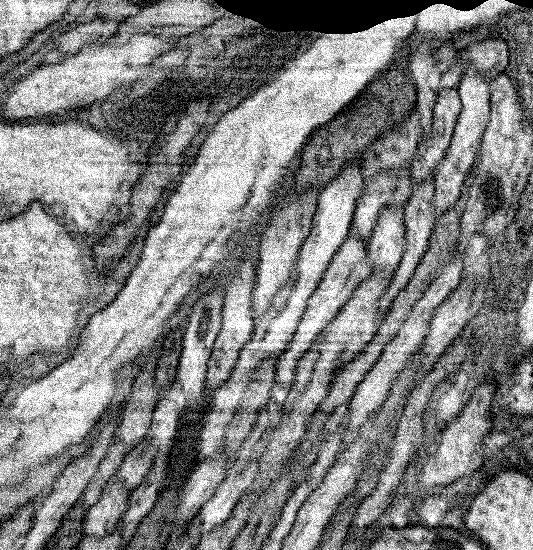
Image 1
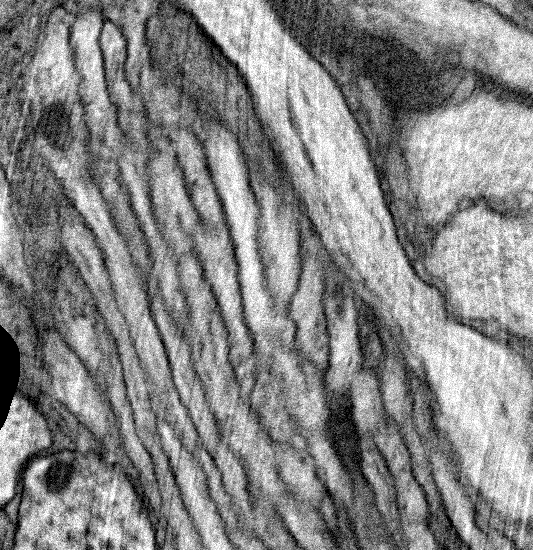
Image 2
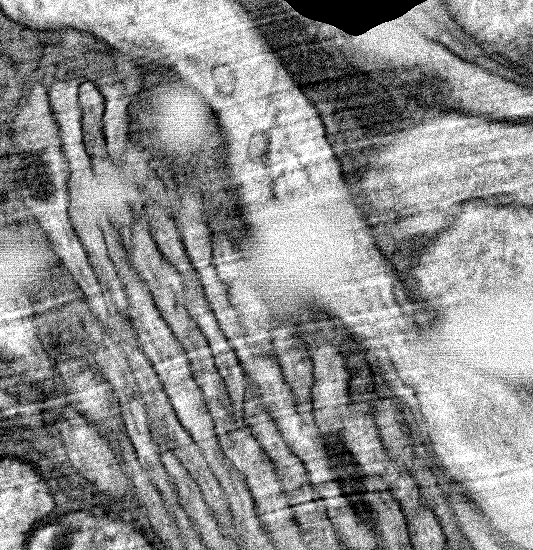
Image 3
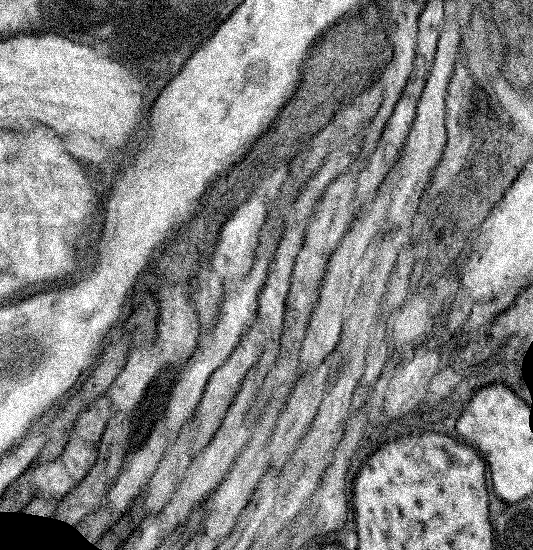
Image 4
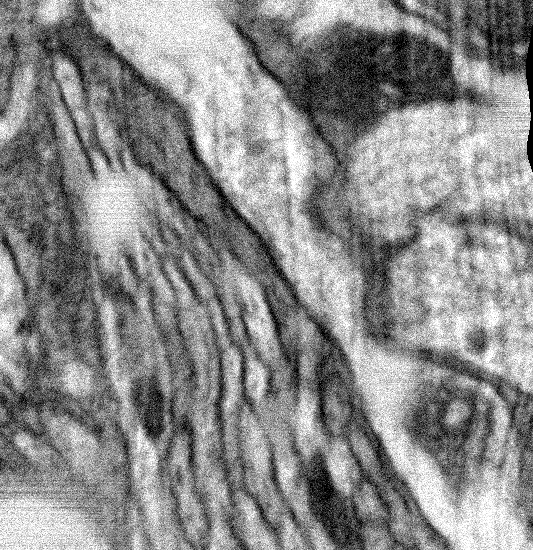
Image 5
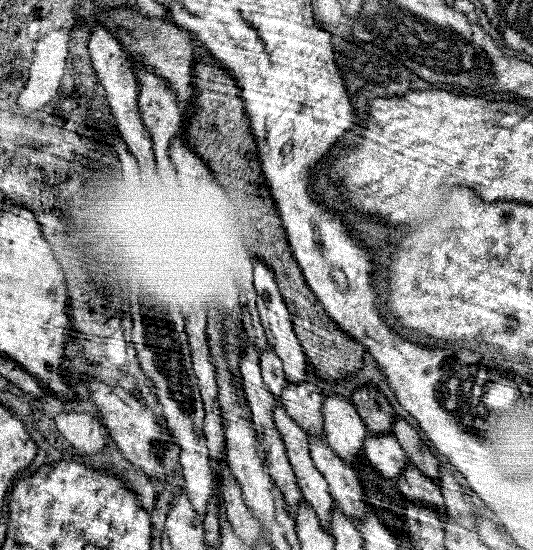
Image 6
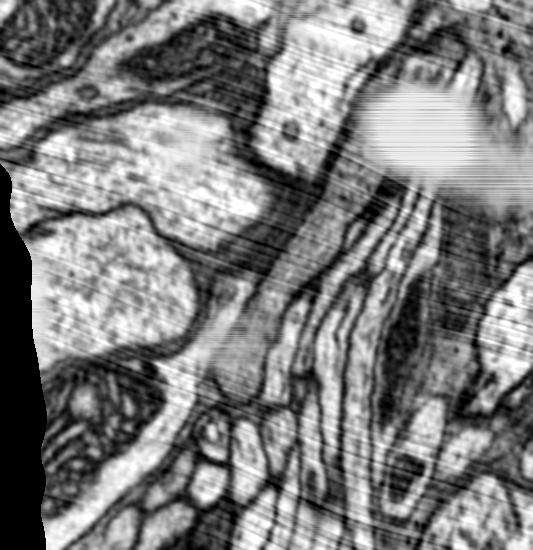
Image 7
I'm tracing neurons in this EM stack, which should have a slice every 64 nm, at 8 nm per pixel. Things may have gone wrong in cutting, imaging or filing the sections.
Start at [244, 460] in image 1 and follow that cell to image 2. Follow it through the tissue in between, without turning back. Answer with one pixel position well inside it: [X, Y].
[296, 466]

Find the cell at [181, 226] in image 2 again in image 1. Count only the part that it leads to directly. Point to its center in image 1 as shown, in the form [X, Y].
[386, 243]

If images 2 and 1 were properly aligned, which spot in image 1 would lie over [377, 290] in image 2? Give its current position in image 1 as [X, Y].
[162, 315]

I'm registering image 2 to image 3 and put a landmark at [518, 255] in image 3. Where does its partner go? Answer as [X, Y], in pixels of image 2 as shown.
[505, 251]

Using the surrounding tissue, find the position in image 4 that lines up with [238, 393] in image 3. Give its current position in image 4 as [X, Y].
[272, 311]

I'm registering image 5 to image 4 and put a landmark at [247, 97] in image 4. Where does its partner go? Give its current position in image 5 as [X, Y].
[243, 157]

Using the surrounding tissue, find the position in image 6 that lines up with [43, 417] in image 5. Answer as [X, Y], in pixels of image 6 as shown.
[70, 384]

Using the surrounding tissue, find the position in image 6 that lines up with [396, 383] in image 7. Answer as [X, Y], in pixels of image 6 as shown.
[168, 365]

